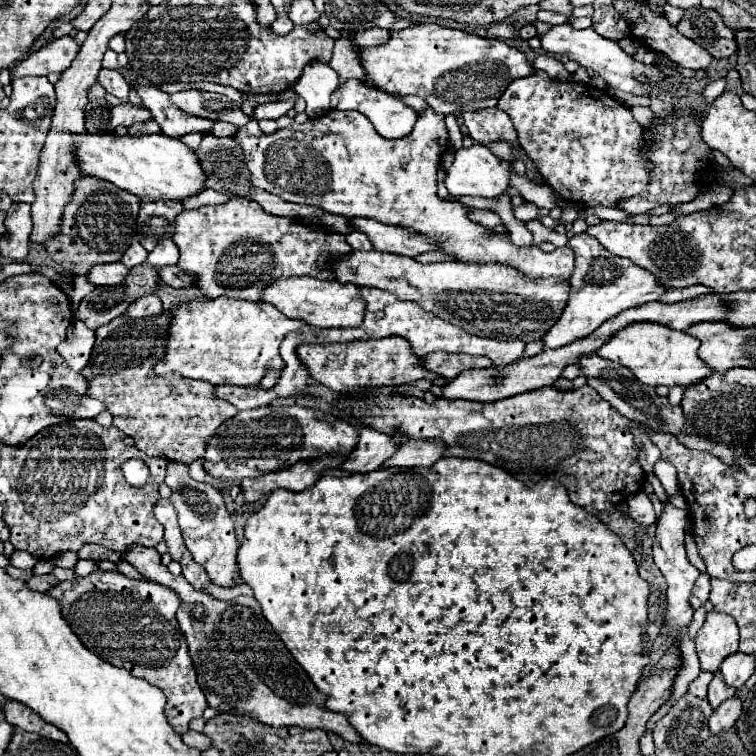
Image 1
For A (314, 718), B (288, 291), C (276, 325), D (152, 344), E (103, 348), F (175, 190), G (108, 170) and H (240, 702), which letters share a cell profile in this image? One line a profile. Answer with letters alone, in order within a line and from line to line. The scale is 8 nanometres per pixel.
A H
B
C
D E
F G

